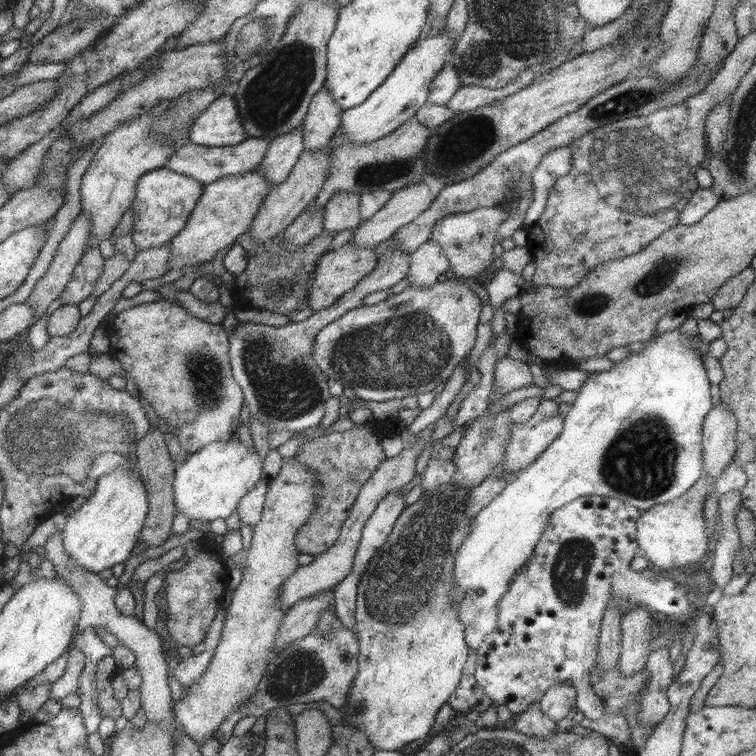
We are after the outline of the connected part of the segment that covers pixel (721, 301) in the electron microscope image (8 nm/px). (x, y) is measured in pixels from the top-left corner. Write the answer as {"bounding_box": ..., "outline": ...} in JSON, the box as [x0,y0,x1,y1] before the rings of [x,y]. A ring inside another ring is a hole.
{"bounding_box":[711,267,754,313],"outline":[[[747,267],[736,276],[727,279],[711,299],[714,310],[728,313],[734,306],[737,306],[754,278],[754,271]]]}

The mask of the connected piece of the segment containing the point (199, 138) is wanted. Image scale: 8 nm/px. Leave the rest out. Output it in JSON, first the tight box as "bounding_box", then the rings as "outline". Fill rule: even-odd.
{"bounding_box":[188,95,247,147],"outline":[[[221,95],[198,114],[188,140],[205,147],[233,146],[247,139],[232,96]]]}

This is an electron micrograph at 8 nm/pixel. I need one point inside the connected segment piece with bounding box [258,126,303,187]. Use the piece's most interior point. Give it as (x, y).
(281, 154)

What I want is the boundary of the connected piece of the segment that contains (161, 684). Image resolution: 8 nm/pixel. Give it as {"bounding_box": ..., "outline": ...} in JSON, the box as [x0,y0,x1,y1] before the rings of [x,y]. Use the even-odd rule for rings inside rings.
{"bounding_box":[44,531,174,727],"outline":[[[56,531],[51,534],[44,543],[45,559],[51,562],[53,570],[61,576],[67,586],[79,596],[81,600],[81,613],[79,613],[79,622],[76,630],[82,631],[84,628],[105,628],[107,632],[111,632],[113,636],[117,636],[117,642],[120,645],[129,648],[135,656],[134,664],[132,665],[139,676],[141,677],[138,692],[140,695],[140,708],[145,713],[145,718],[148,722],[159,727],[169,727],[174,720],[174,701],[171,699],[167,678],[170,673],[167,670],[168,662],[165,661],[163,655],[163,646],[167,644],[162,640],[160,635],[154,629],[149,629],[143,621],[139,621],[133,614],[123,615],[114,605],[114,596],[117,587],[109,587],[104,583],[98,575],[93,572],[87,572],[85,568],[75,564],[73,558],[69,558],[63,550],[63,534]]]}

